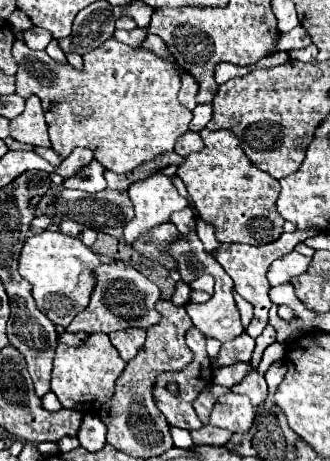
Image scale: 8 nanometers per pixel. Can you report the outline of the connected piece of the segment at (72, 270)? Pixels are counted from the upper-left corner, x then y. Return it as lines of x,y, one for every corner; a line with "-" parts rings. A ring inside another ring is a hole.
42,231
32,239
26,239
20,259
18,259
18,273
32,285
32,297
36,307
54,323
66,327
90,301
90,291
94,287
92,269
98,267
100,257
92,253
80,239

